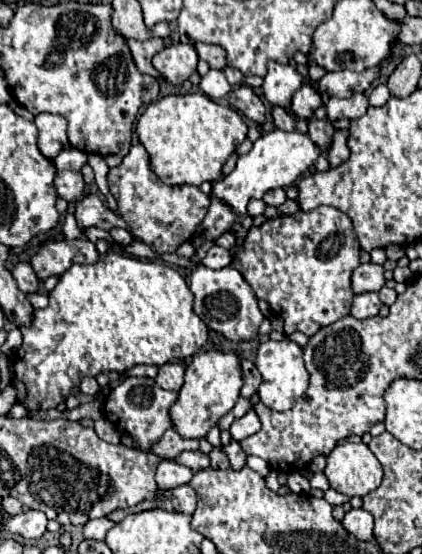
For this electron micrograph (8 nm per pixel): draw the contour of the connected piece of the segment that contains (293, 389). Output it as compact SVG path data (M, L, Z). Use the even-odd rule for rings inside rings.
M285 339L285 341L265 341L259 345L259 351L257 351L257 359L255 359L255 367L259 369L263 381L257 389L257 395L261 399L261 403L265 407L269 407L271 411L287 411L295 405L295 401L305 393L307 389L307 383L309 383L309 373L303 365L303 349Z

